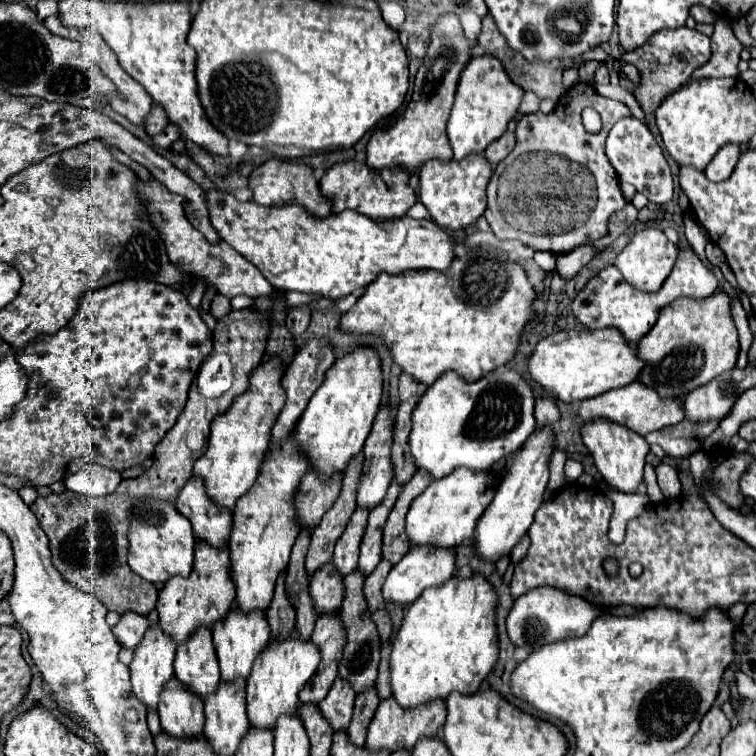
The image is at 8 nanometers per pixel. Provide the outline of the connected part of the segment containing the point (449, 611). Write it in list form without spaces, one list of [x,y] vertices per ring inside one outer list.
[[[471,576],[467,580],[451,578],[441,588],[425,590],[405,612],[403,624],[393,640],[391,650],[391,692],[399,706],[415,708],[433,700],[445,700],[451,692],[475,694],[491,672],[499,656],[497,630],[495,630],[495,606],[497,596],[483,576]]]

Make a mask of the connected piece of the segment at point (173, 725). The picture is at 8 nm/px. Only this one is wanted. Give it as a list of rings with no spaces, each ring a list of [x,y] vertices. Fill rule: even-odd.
[[[173,678],[169,688],[165,688],[165,696],[161,696],[157,712],[159,718],[163,716],[163,732],[173,738],[199,738],[203,734],[203,700],[189,696],[189,692],[177,684],[177,678]]]

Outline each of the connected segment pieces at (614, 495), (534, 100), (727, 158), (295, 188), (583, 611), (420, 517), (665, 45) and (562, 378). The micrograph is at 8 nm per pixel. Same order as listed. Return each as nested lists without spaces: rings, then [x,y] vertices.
[[[606,491],[605,495],[614,504],[608,537],[613,544],[619,545],[625,539],[627,522],[645,511],[650,499],[647,495],[623,494],[611,491]]]
[[[525,92],[525,96],[523,96],[523,102],[521,102],[521,106],[519,106],[519,114],[521,116],[525,116],[525,114],[535,114],[537,110],[539,110],[539,98],[533,94],[533,92]]]
[[[729,144],[725,148],[721,148],[721,152],[717,152],[717,156],[711,160],[709,168],[705,168],[705,176],[709,182],[723,182],[731,176],[737,160],[741,156],[739,146]]]
[[[271,158],[259,168],[255,168],[249,176],[249,188],[253,192],[253,202],[261,206],[287,206],[287,204],[301,204],[313,218],[327,218],[331,214],[329,202],[319,196],[319,184],[313,178],[313,170],[303,164],[293,164],[287,160]]]
[[[535,588],[533,592],[527,592],[515,600],[507,618],[507,634],[515,646],[533,652],[557,640],[583,636],[595,618],[597,612],[593,612],[585,600],[573,600],[573,596],[557,592],[557,588]]]
[[[459,468],[453,476],[445,476],[445,480],[435,480],[429,488],[419,494],[405,518],[405,534],[411,546],[431,546],[431,548],[455,548],[461,542],[473,538],[475,524],[479,516],[491,504],[495,490],[499,484],[499,476],[489,472],[469,472],[467,468]]]
[[[687,26],[683,28],[673,28],[673,30],[659,30],[655,32],[641,48],[633,52],[624,52],[619,60],[631,62],[639,68],[641,72],[641,86],[637,88],[635,96],[639,104],[643,106],[645,112],[655,112],[655,108],[661,104],[661,100],[685,86],[691,78],[691,72],[695,68],[701,68],[707,60],[711,58],[711,42],[705,34],[697,30],[689,30]]]
[[[597,330],[597,332],[555,332],[541,338],[535,352],[527,360],[527,370],[531,378],[555,400],[571,404],[587,398],[595,398],[613,388],[631,384],[643,368],[643,360],[637,358],[635,346],[625,342],[617,330]]]

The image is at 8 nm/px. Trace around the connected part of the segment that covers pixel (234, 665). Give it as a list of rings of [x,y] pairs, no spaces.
[[[231,610],[229,616],[221,624],[217,624],[217,632],[213,632],[213,644],[219,658],[221,668],[221,680],[233,682],[237,678],[249,678],[253,662],[261,654],[261,650],[269,644],[269,624],[265,620],[265,614],[261,616],[237,616],[237,610]]]

